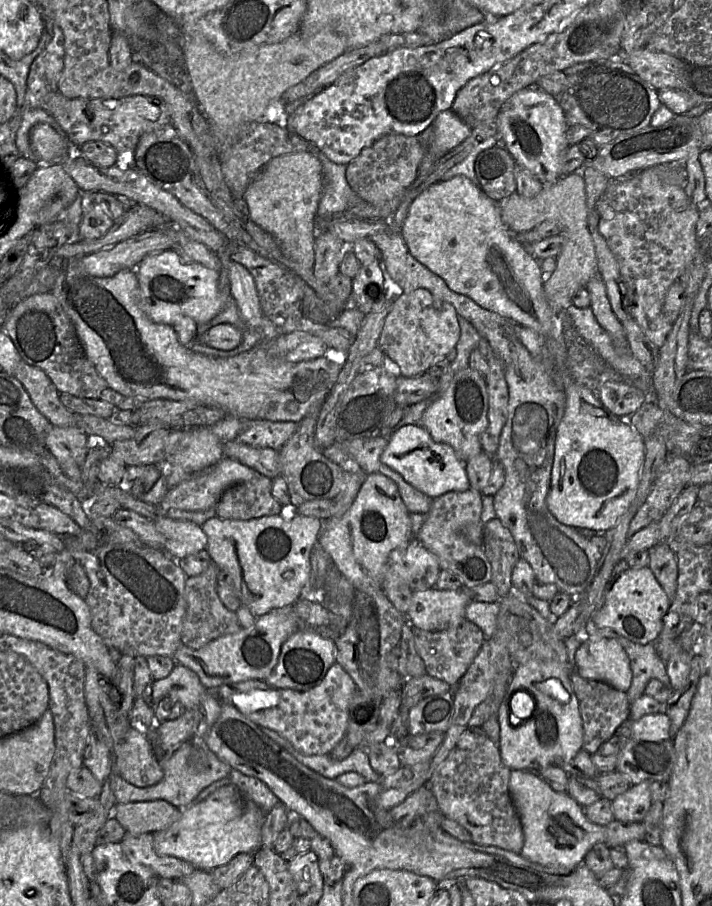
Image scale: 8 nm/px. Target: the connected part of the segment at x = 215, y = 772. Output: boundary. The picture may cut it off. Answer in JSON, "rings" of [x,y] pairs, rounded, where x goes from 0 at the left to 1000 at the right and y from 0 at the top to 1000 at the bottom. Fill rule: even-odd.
{"rings":[[[263,818],[236,837],[225,840],[225,845],[229,848],[230,858],[219,866],[209,869],[191,869],[167,855],[159,854],[153,859],[153,864],[159,873],[164,887],[177,887],[184,885],[202,885],[216,883],[230,883],[251,893],[260,892],[272,885],[277,877],[298,864],[320,858],[326,848],[316,841],[310,840],[299,830],[292,828],[295,844],[285,852],[270,852],[264,844],[264,834],[268,828],[268,820]]]}

